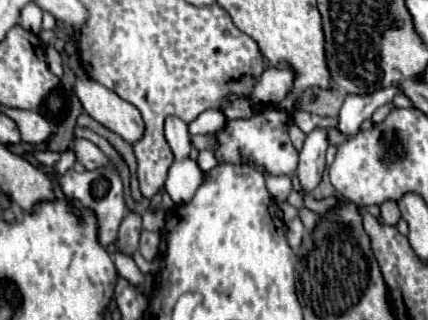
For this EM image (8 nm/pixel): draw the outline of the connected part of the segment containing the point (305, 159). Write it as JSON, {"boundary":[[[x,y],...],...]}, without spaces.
{"boundary":[[[315,129],[307,135],[303,149],[299,151],[297,177],[305,193],[311,193],[323,177],[325,171],[325,149],[327,149],[327,131]]]}

